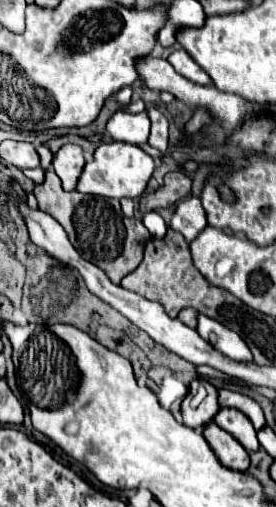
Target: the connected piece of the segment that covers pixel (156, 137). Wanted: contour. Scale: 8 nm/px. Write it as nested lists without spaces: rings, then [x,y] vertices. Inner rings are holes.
[[[150,104],[146,106],[146,112],[148,112],[150,120],[152,120],[152,134],[150,134],[148,144],[152,148],[160,150],[160,152],[166,152],[166,148],[168,148],[168,120],[158,108],[154,108]]]

